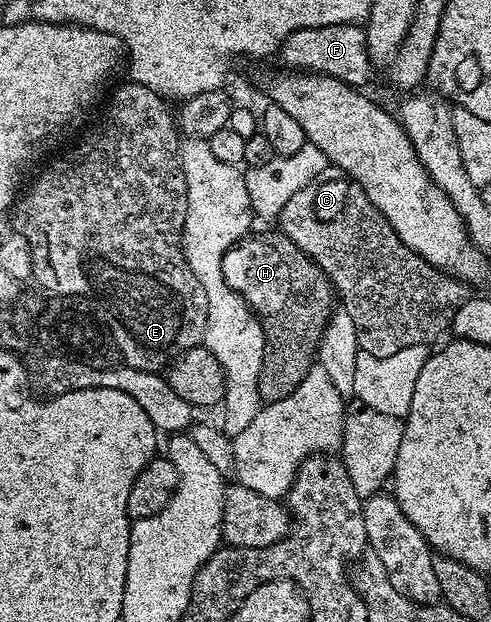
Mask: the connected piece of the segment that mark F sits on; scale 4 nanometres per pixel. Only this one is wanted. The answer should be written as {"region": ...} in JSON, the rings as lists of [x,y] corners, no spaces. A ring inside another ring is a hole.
{"region":[[[353,23],[344,25],[324,25],[294,31],[280,45],[280,55],[287,68],[313,71],[319,75],[331,75],[350,86],[361,88],[366,74],[372,68],[372,60],[366,51],[366,32]]]}

